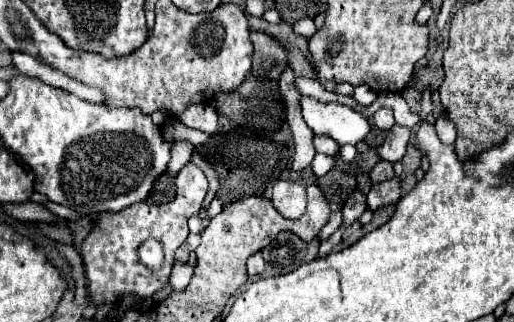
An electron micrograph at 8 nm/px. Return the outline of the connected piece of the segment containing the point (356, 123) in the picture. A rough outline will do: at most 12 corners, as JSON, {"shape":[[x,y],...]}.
{"shape":[[301,97],[305,123],[337,145],[371,137],[351,107]]}

